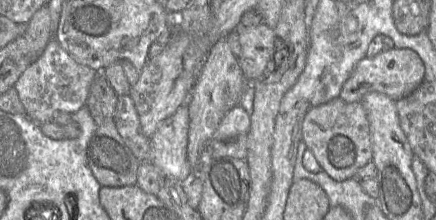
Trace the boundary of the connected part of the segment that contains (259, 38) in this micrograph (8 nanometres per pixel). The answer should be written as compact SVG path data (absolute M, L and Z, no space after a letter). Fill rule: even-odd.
M263 22L254 27L238 25L235 31L241 44L238 63L247 82L252 83L266 73L275 52L276 35Z

